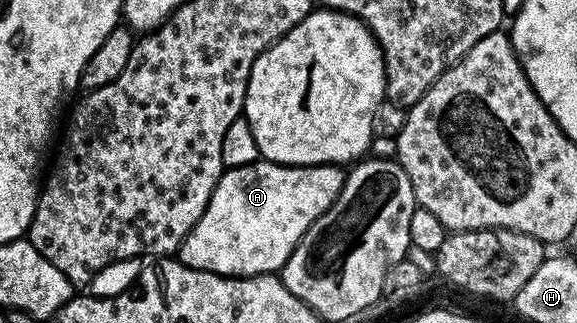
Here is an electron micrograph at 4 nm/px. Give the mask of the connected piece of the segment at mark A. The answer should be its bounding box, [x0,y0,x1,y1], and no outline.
[179,160,346,276]

